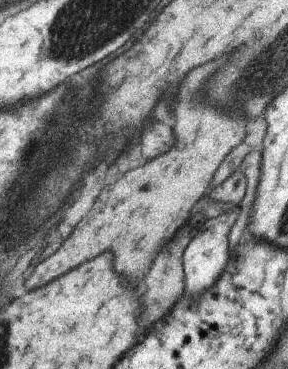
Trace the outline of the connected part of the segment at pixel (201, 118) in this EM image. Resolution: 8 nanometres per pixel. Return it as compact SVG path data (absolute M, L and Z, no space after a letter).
M215 60L199 66L185 78L175 104L177 146L173 146L167 154L153 158L145 166L123 174L115 184L105 186L95 206L75 226L73 234L63 242L63 246L51 258L43 260L27 278L27 290L41 288L103 252L113 254L113 268L127 284L137 284L145 278L159 250L179 232L183 224L190 223L193 206L205 195L213 174L225 156L246 137L247 124L243 120L233 120L229 114L223 114L211 106L207 106L205 112L203 102L197 98L205 76L209 78L213 70L221 66L221 62L223 60Z

